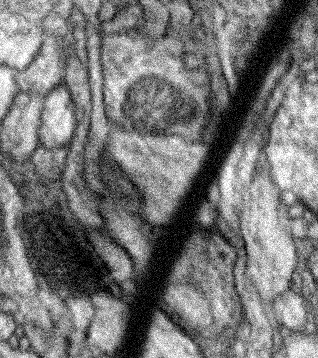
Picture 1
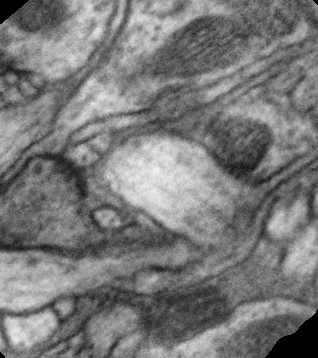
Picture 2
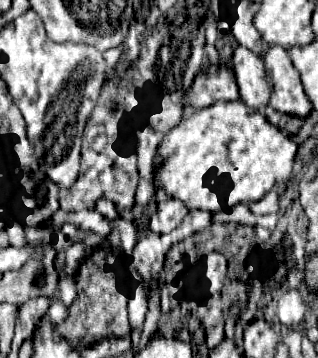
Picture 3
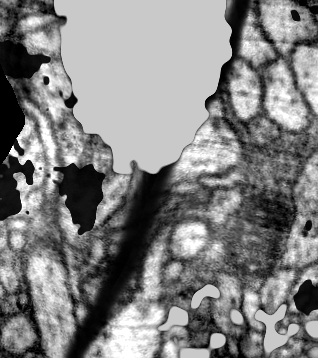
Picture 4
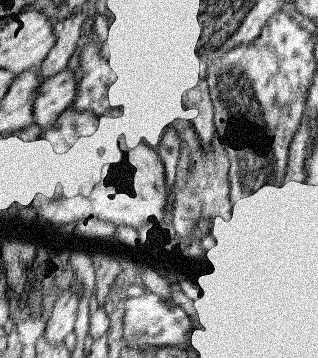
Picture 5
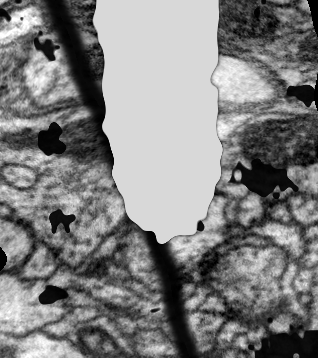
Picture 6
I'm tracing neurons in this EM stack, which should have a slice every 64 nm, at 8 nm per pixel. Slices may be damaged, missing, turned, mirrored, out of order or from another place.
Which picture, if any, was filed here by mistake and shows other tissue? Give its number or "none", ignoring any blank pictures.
6

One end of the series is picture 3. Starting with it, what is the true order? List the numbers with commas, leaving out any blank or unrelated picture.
3, 5, 4, 2, 1

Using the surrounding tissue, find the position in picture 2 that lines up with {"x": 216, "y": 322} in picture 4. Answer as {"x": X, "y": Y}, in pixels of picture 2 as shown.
{"x": 86, "y": 334}

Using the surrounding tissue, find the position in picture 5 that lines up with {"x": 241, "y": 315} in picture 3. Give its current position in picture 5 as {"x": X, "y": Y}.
{"x": 82, "y": 281}

